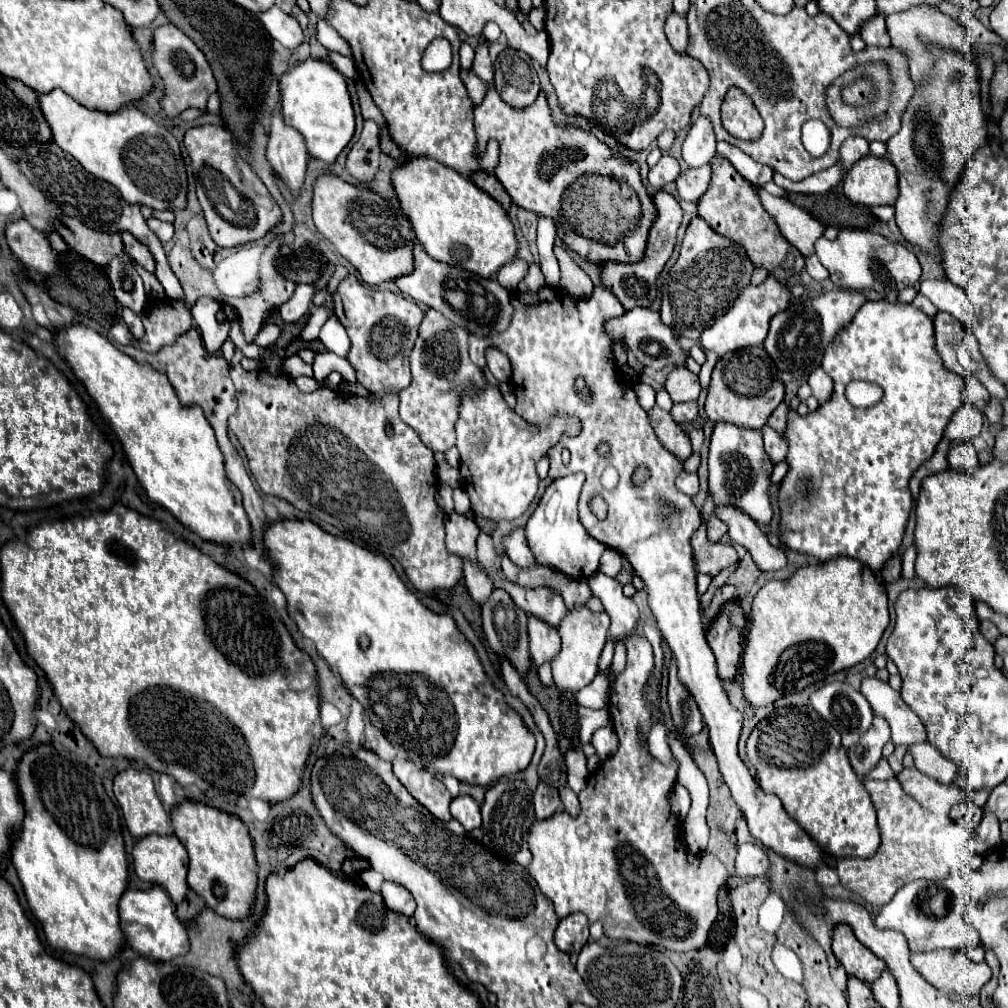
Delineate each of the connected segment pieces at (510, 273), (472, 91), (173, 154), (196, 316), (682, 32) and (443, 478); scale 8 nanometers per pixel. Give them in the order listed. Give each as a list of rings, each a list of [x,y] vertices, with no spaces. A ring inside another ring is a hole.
[[[514,259],[514,263],[508,263],[508,265],[504,265],[504,267],[498,271],[496,281],[498,281],[504,289],[508,289],[508,291],[514,293],[514,287],[520,283],[520,279],[524,279],[526,271],[528,271],[528,261],[524,261],[524,259]]]
[[[472,69],[467,71],[462,70],[460,77],[464,81],[464,85],[468,89],[468,95],[474,101],[474,105],[480,105],[482,99],[484,99],[484,95],[488,93],[488,87],[492,87],[492,83],[482,81]]]
[[[60,89],[40,95],[40,109],[44,111],[44,119],[52,129],[54,143],[70,153],[88,173],[112,183],[128,203],[134,205],[148,205],[152,209],[182,209],[186,203],[186,169],[180,155],[178,141],[166,129],[154,123],[136,107],[120,107],[116,113],[92,111],[74,101]]]
[[[200,297],[192,307],[190,307],[190,313],[192,313],[192,319],[194,319],[194,325],[200,329],[202,337],[204,337],[204,343],[208,347],[208,351],[216,353],[220,349],[223,342],[228,339],[228,331],[232,320],[224,322],[224,340],[222,338],[222,327],[218,327],[216,319],[216,313],[221,308],[221,304],[208,297]],[[228,323],[228,324],[227,324]]]
[[[672,13],[666,21],[666,35],[672,45],[672,49],[680,55],[686,55],[686,45],[688,45],[688,29],[686,29],[686,19],[680,17],[678,13]]]
[[[440,461],[436,467],[436,475],[440,483],[448,483],[448,487],[456,489],[460,485],[460,477],[458,477],[458,469],[452,469],[448,463]]]

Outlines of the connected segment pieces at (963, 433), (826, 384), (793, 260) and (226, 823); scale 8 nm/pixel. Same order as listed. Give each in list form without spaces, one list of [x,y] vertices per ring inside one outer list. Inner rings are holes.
[[[964,403],[950,419],[944,437],[952,441],[972,441],[982,429],[982,413],[972,405]]]
[[[814,369],[808,377],[808,385],[812,389],[812,397],[816,397],[818,403],[826,403],[832,395],[832,379],[824,373],[824,369]]]
[[[720,155],[712,159],[712,181],[706,195],[698,203],[698,217],[702,217],[718,235],[732,239],[732,243],[740,243],[740,247],[744,247],[746,255],[752,259],[754,269],[766,269],[768,275],[776,275],[776,279],[784,285],[804,269],[804,257],[782,237],[778,225],[762,207],[754,185],[748,183],[732,167],[732,163]]]
[[[182,801],[172,809],[174,835],[188,851],[188,885],[218,915],[244,919],[250,913],[256,893],[256,859],[246,825],[226,811],[204,803]]]

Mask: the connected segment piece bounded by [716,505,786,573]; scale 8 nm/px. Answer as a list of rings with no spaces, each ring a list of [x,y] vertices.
[[[718,507],[716,509],[718,519],[724,519],[728,527],[728,535],[734,543],[748,549],[752,555],[752,561],[760,571],[780,571],[786,567],[786,553],[782,547],[772,547],[766,539],[766,535],[758,529],[758,525],[748,519],[738,507]]]

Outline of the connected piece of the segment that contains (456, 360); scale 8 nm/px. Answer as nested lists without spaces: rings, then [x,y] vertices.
[[[428,309],[418,337],[410,357],[412,383],[400,393],[400,419],[420,435],[426,447],[444,453],[456,441],[454,423],[458,419],[460,387],[468,383],[482,385],[482,371],[468,357],[468,331],[456,327],[440,311]]]

